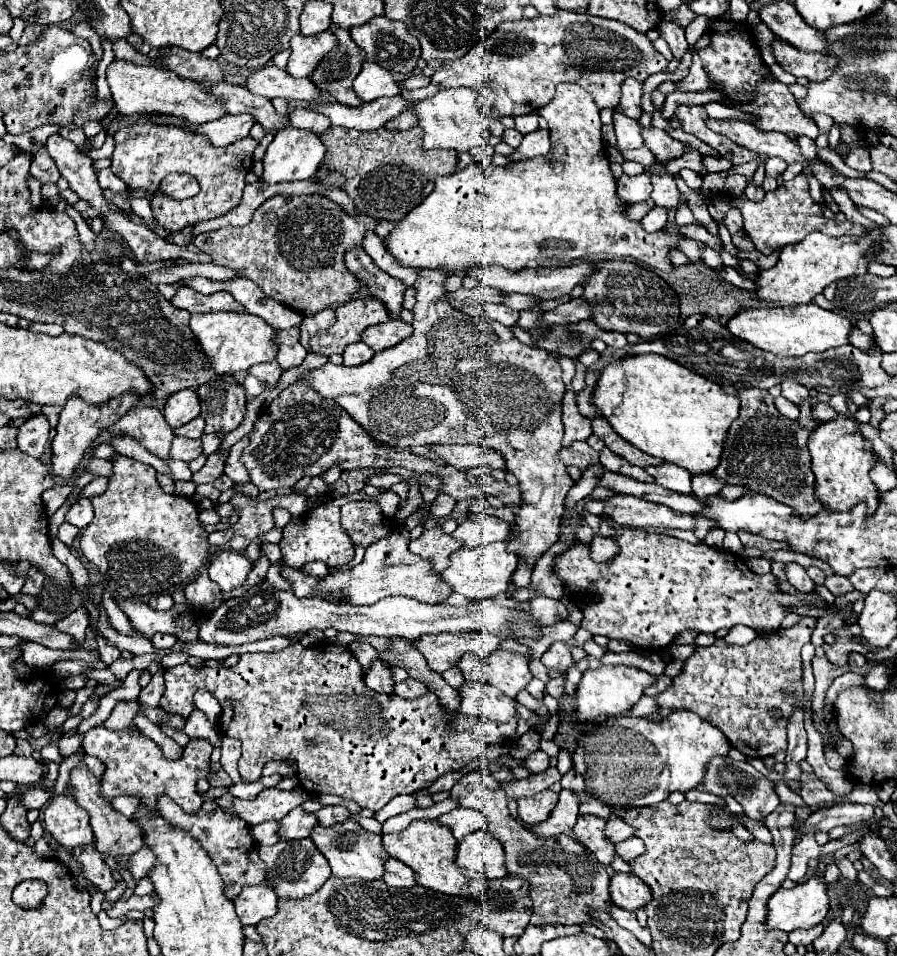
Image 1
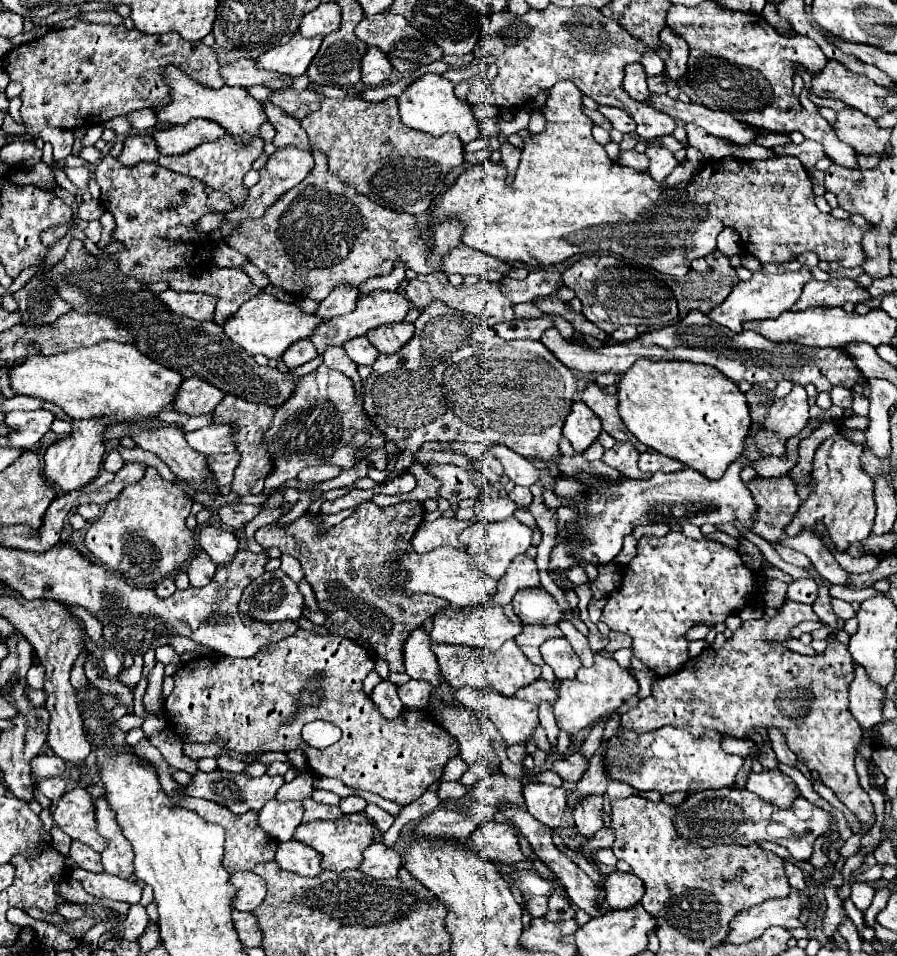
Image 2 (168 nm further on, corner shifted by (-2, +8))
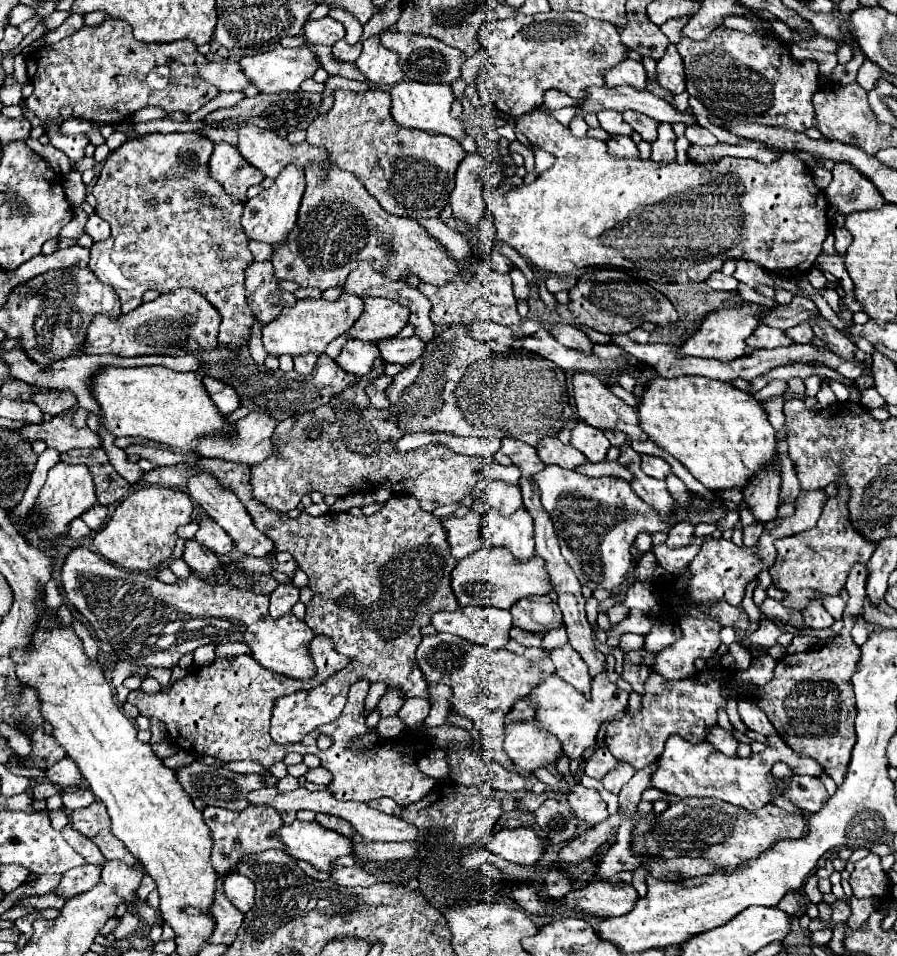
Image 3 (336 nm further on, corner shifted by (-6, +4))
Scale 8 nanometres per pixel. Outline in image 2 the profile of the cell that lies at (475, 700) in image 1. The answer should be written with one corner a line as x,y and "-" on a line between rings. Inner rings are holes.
479,691
479,695
485,699
487,717
501,733
503,743
507,747
529,743
533,739
533,733
539,727
537,707
533,703
527,703
515,697
503,697
503,695
497,695
495,691
487,695

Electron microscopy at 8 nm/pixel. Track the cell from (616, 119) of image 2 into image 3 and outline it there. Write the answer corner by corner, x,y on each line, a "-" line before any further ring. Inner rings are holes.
601,111
601,113
597,113
597,119
599,119
601,127
611,135
631,135
633,133
631,125
625,123
621,113
617,113
617,111

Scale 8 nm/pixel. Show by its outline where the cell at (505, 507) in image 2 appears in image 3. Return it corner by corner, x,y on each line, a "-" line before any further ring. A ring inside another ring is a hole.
491,481
481,493
483,501
481,503
473,503
471,511
479,511
485,513
487,509
495,509
501,515
513,515
519,507
523,507
521,503
521,491
517,485
509,485
505,481

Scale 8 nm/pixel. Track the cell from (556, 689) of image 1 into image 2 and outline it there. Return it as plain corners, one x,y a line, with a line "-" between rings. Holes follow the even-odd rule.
537,679
535,683
517,691
515,697
523,699
523,701
529,701
529,703
535,703
535,705
539,705
541,701
551,703
551,699
557,699
557,685
549,683
549,681
543,681
543,679

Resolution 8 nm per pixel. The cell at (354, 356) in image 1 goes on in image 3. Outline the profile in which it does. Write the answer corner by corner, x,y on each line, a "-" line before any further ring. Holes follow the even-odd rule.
347,341
341,355
335,359
345,371
355,373
355,375
369,375
373,371
375,359
379,359
377,347
373,343
363,343
363,341

